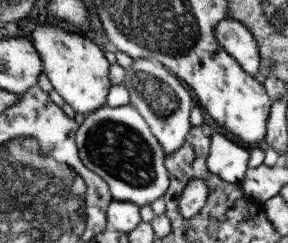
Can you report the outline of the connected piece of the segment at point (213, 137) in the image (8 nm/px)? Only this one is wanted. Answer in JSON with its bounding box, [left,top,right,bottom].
[206,131,249,184]

